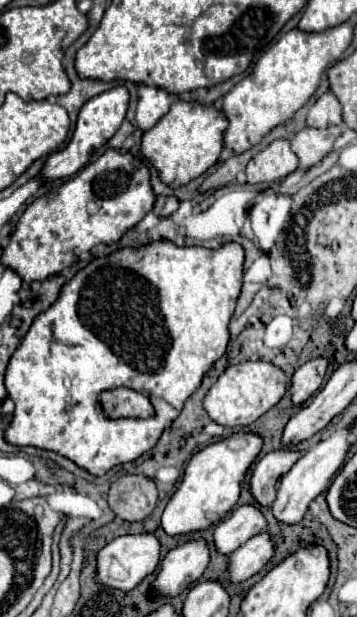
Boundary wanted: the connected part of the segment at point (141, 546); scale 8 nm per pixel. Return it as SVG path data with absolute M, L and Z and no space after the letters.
M154 534L120 536L98 552L98 582L128 592L136 588L148 574L152 574L158 568L158 564L160 564L160 542Z

